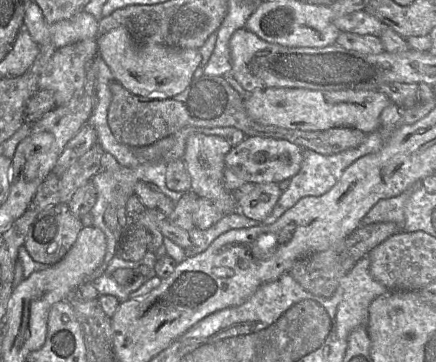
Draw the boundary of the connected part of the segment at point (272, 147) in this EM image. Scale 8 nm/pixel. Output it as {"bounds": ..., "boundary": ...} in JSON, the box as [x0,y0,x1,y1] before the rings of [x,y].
{"bounds":[225,136,303,183],"boundary":[[[247,136],[225,156],[225,166],[251,183],[279,183],[295,176],[303,160],[303,148],[285,139]]]}

